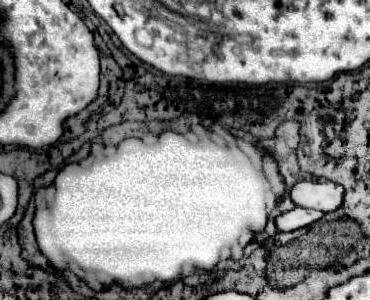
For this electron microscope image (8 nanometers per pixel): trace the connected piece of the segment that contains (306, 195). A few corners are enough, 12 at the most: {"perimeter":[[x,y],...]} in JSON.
{"perimeter":[[300,181],[298,207],[330,213],[342,207],[342,185]]}

